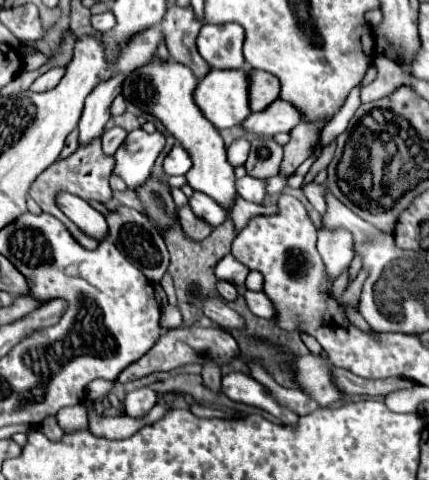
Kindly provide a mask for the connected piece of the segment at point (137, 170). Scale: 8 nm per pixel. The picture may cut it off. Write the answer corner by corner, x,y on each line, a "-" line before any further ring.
135,129
125,137
125,143
115,153
115,169
113,175
121,177
129,191
137,191
147,183
151,175
151,167
165,145
165,137
161,133
145,133
143,129

